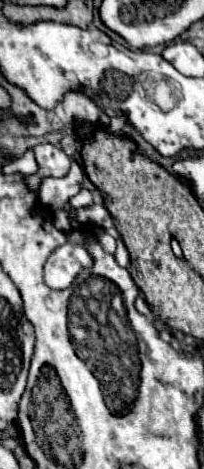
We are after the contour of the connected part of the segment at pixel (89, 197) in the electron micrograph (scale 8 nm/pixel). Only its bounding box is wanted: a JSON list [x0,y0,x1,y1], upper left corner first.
[69,188,95,210]

